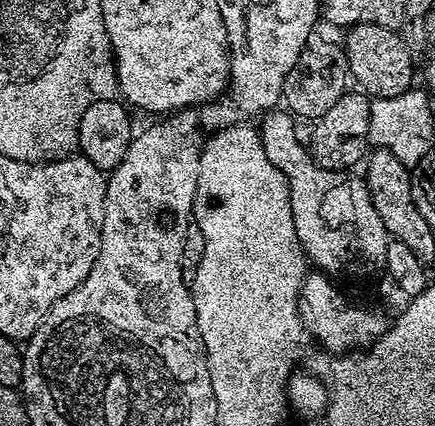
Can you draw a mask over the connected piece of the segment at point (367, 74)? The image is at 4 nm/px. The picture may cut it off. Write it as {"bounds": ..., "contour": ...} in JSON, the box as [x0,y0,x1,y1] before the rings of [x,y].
{"bounds":[346,22,417,99],"contour":[[[362,22],[346,31],[347,64],[350,77],[359,81],[358,89],[372,99],[401,96],[412,89],[417,67],[411,62],[411,49],[402,40],[398,30],[390,30],[372,22]]]}

